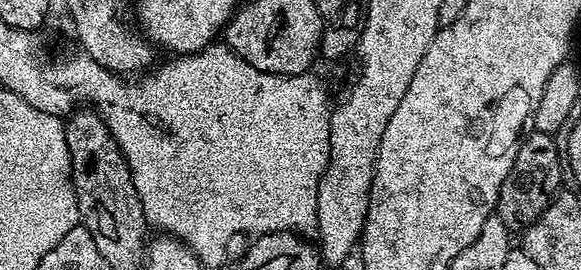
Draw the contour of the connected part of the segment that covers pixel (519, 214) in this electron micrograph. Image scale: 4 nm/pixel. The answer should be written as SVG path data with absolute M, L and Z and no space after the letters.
M536 130L522 136L513 169L509 169L509 177L501 181L499 196L495 202L494 214L499 215L501 221L505 221L508 231L522 233L532 227L545 213L552 199L559 194L559 182L563 175L565 179L565 163L561 158L560 144L558 147L555 142L552 136Z

